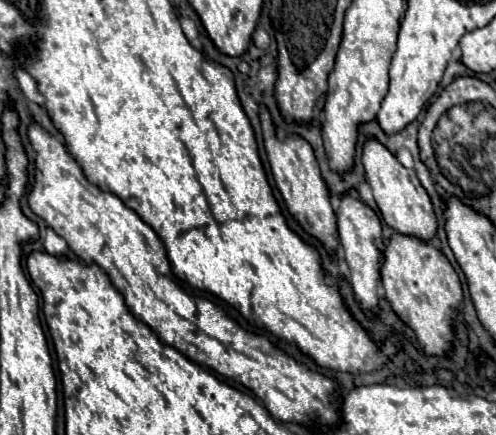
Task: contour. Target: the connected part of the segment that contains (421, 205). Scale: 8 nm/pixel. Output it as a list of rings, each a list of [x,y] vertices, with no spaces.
[[[367,140],[363,148],[363,166],[367,182],[373,190],[375,202],[383,214],[383,220],[389,228],[393,228],[399,234],[421,238],[423,242],[431,242],[437,238],[437,218],[431,204],[429,194],[421,186],[421,182],[415,176],[415,170],[407,170],[401,166],[401,162],[377,140]]]

